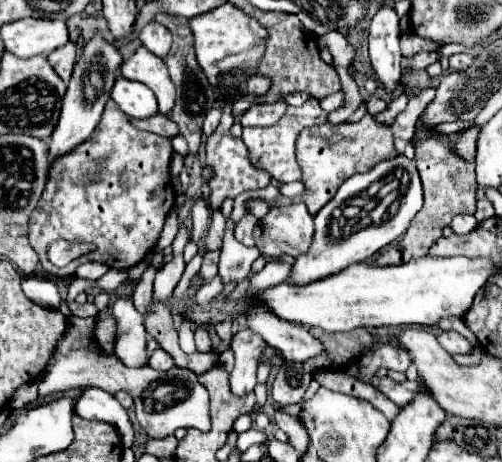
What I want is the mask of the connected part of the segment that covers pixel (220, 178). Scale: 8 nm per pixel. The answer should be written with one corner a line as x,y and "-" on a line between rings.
231,107
223,111
223,117
221,117
221,123
219,127
215,129
213,135
207,137
207,167
211,169
211,177
207,181
211,193
209,193
209,207
211,209
219,209
221,203
225,199
233,199
237,197
239,193
245,193
245,191
257,191
257,189
265,189
271,179
269,179
269,173
265,173
263,169
257,169
251,161
249,161
249,153
245,149
245,143
241,137
233,137
231,135
231,123
233,123
233,115
231,115

